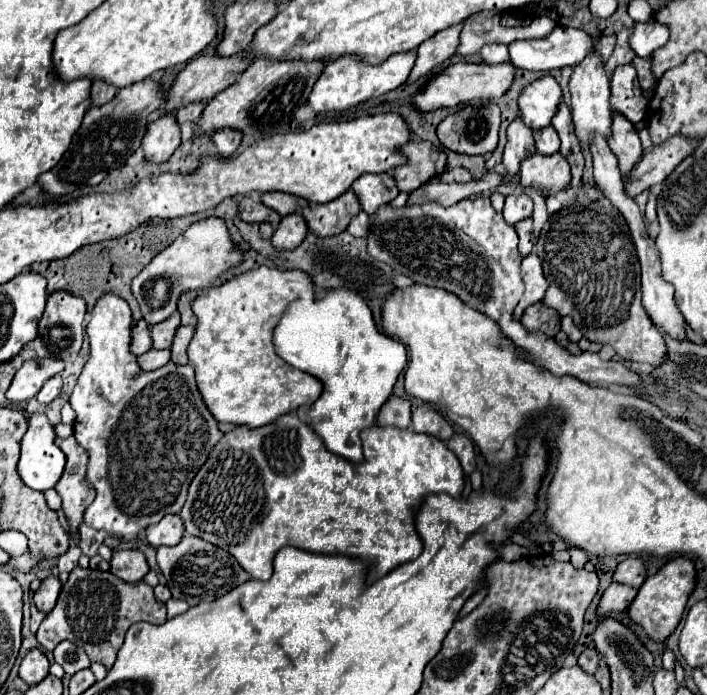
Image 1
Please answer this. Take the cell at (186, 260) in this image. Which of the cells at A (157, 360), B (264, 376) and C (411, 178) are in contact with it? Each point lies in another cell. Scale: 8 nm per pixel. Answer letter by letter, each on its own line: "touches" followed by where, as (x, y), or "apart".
A: apart
B: touches (207, 287)
C: apart

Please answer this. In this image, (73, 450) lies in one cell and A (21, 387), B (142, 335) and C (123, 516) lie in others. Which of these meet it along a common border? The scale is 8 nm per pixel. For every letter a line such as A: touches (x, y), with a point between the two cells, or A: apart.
A: apart
B: apart
C: touches (85, 475)

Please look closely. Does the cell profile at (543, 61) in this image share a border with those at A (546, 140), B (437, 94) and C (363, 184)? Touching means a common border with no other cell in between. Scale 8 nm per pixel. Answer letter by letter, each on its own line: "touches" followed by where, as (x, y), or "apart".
A: apart
B: touches (513, 64)
C: apart

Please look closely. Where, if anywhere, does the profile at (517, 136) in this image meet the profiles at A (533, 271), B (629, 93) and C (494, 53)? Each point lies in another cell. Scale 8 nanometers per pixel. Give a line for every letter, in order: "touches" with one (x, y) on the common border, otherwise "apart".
A: apart
B: apart
C: apart

